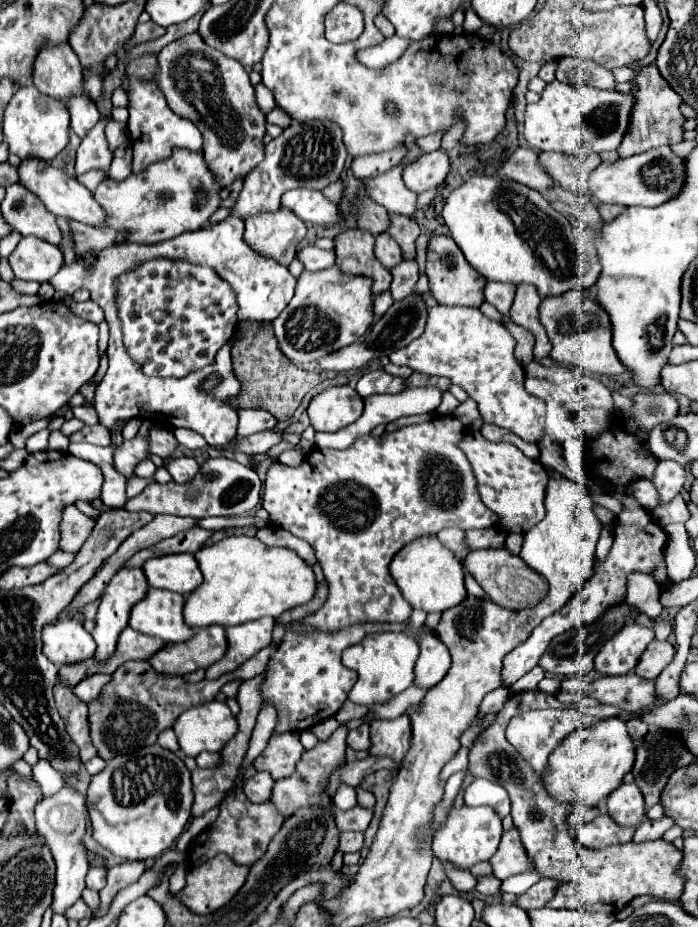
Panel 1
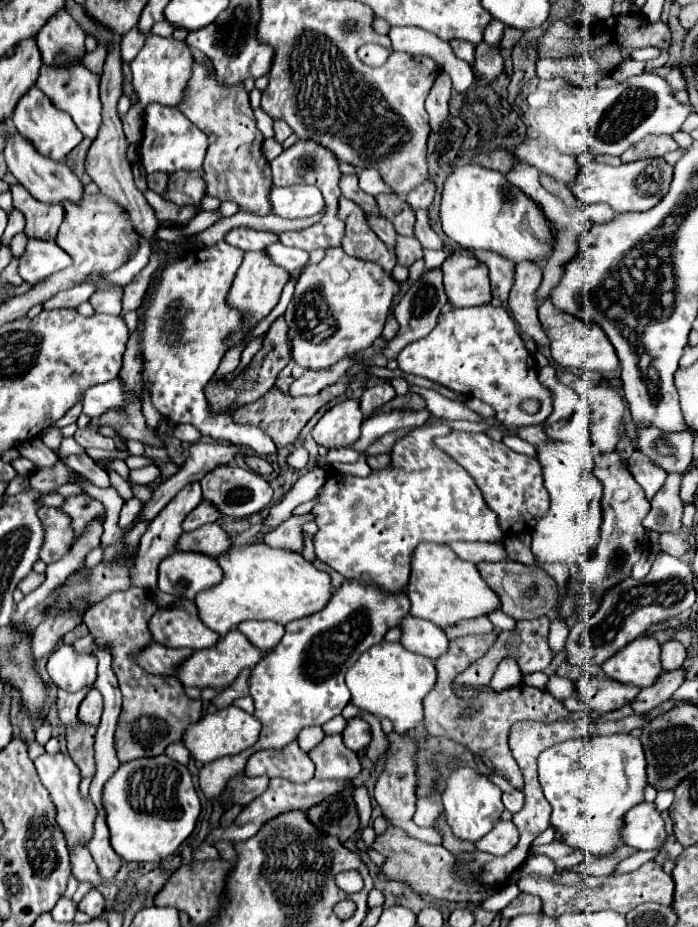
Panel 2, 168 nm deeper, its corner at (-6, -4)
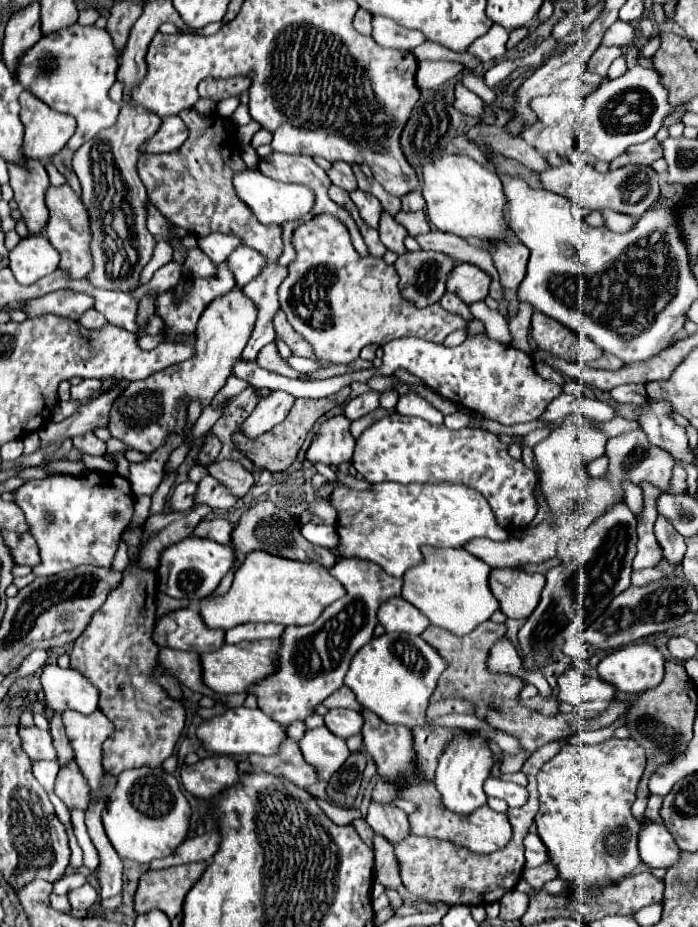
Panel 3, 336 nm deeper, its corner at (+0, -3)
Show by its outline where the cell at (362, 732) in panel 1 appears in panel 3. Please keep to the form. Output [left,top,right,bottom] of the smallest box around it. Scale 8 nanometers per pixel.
[325,709,363,739]

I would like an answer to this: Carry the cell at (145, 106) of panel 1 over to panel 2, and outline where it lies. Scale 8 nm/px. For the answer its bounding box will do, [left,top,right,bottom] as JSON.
[141,104,207,172]

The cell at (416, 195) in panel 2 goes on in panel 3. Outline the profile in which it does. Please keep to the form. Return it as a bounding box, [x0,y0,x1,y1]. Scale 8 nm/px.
[401,189,425,211]

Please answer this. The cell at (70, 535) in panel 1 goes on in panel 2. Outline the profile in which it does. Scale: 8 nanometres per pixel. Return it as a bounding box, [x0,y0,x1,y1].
[37,508,73,564]

